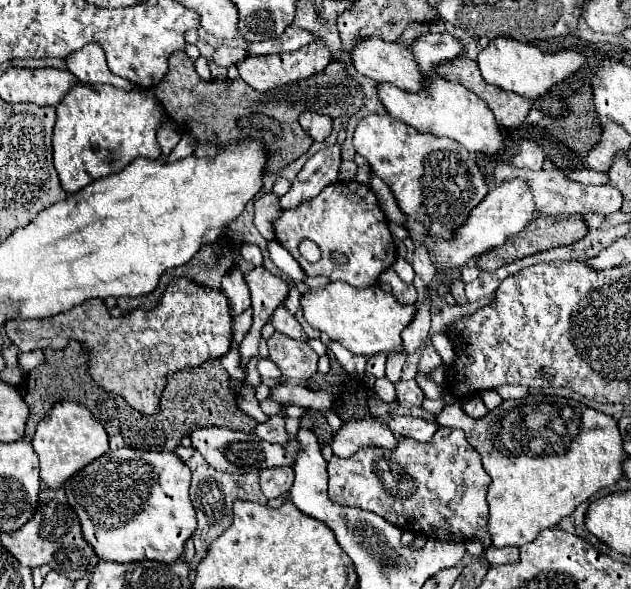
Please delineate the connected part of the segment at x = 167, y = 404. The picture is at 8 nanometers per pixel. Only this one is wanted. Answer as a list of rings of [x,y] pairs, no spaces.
[[[71,339],[69,345],[61,351],[45,349],[45,363],[25,377],[23,401],[29,407],[25,439],[33,439],[37,423],[45,417],[53,403],[63,399],[71,399],[73,403],[79,403],[91,411],[91,415],[105,427],[113,451],[119,447],[131,447],[139,451],[175,451],[181,439],[191,433],[191,429],[201,427],[225,427],[245,433],[253,431],[257,421],[237,409],[235,395],[229,391],[227,381],[229,373],[223,369],[219,359],[209,359],[199,367],[169,373],[165,389],[161,393],[159,413],[145,415],[135,411],[121,395],[105,391],[91,379],[89,355],[79,341]]]

